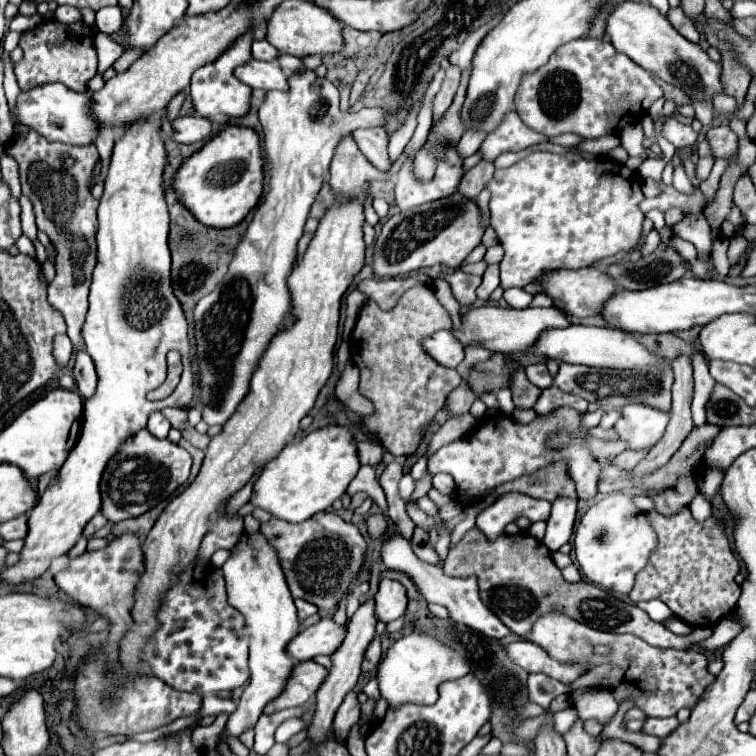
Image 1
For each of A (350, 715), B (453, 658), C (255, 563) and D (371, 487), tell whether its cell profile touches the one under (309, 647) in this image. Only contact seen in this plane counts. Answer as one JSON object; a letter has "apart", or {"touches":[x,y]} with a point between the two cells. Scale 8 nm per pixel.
{"A":"apart","B":"apart","C":{"touches":[288,645]},"D":"apart"}

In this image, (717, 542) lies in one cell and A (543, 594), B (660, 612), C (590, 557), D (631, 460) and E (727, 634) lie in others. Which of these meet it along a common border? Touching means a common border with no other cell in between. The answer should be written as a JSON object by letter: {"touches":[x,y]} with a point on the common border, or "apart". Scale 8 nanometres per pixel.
{"A":{"touches":[703,626]},"B":{"touches":[661,601]},"C":{"touches":[650,553]},"D":"apart","E":{"touches":[718,621]}}

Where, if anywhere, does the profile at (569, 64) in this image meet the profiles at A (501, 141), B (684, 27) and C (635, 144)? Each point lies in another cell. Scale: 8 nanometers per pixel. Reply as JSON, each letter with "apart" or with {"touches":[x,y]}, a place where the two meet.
{"A":{"touches":[529,126]},"B":"apart","C":{"touches":[627,126]}}

